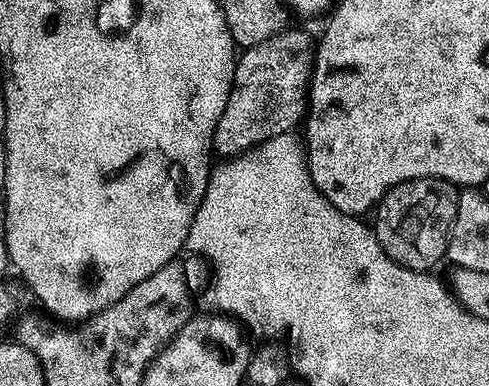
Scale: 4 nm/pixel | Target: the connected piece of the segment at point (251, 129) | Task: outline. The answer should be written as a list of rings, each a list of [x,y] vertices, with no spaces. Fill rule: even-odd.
[[[278,31],[273,37],[261,41],[257,45],[246,48],[238,56],[235,65],[235,76],[231,82],[229,101],[225,105],[225,113],[217,121],[214,146],[224,147],[227,153],[238,153],[265,139],[288,134],[292,130],[291,119],[299,111],[299,102],[306,100],[311,86],[311,77],[315,70],[316,40],[310,39],[303,31]]]

